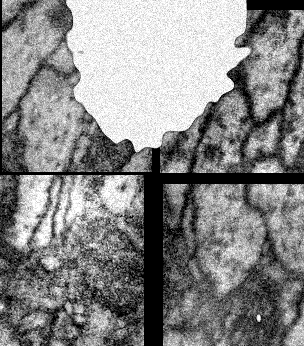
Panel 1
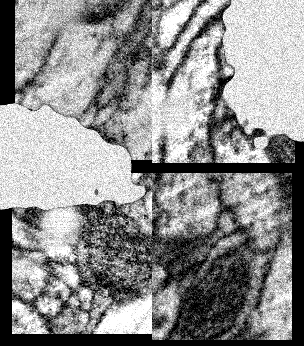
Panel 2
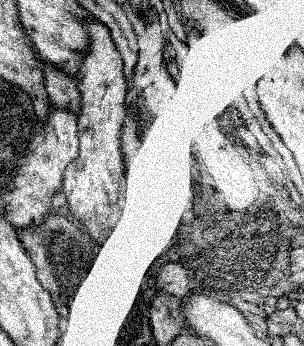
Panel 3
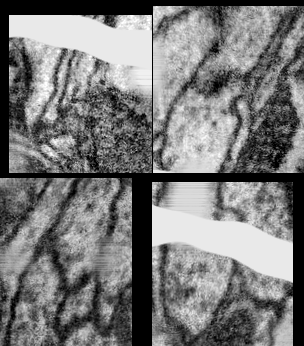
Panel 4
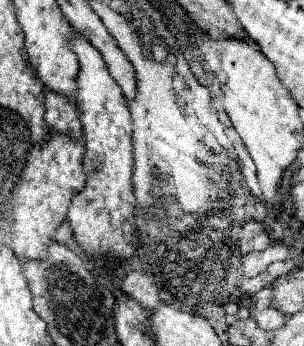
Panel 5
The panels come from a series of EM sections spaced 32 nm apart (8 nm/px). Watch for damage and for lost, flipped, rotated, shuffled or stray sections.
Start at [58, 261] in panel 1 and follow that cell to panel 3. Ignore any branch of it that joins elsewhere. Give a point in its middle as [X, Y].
[300, 258]

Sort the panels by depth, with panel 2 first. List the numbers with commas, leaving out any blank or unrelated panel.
2, 5, 3, 4, 1

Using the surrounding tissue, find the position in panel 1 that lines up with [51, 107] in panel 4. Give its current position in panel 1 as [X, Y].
[44, 222]

